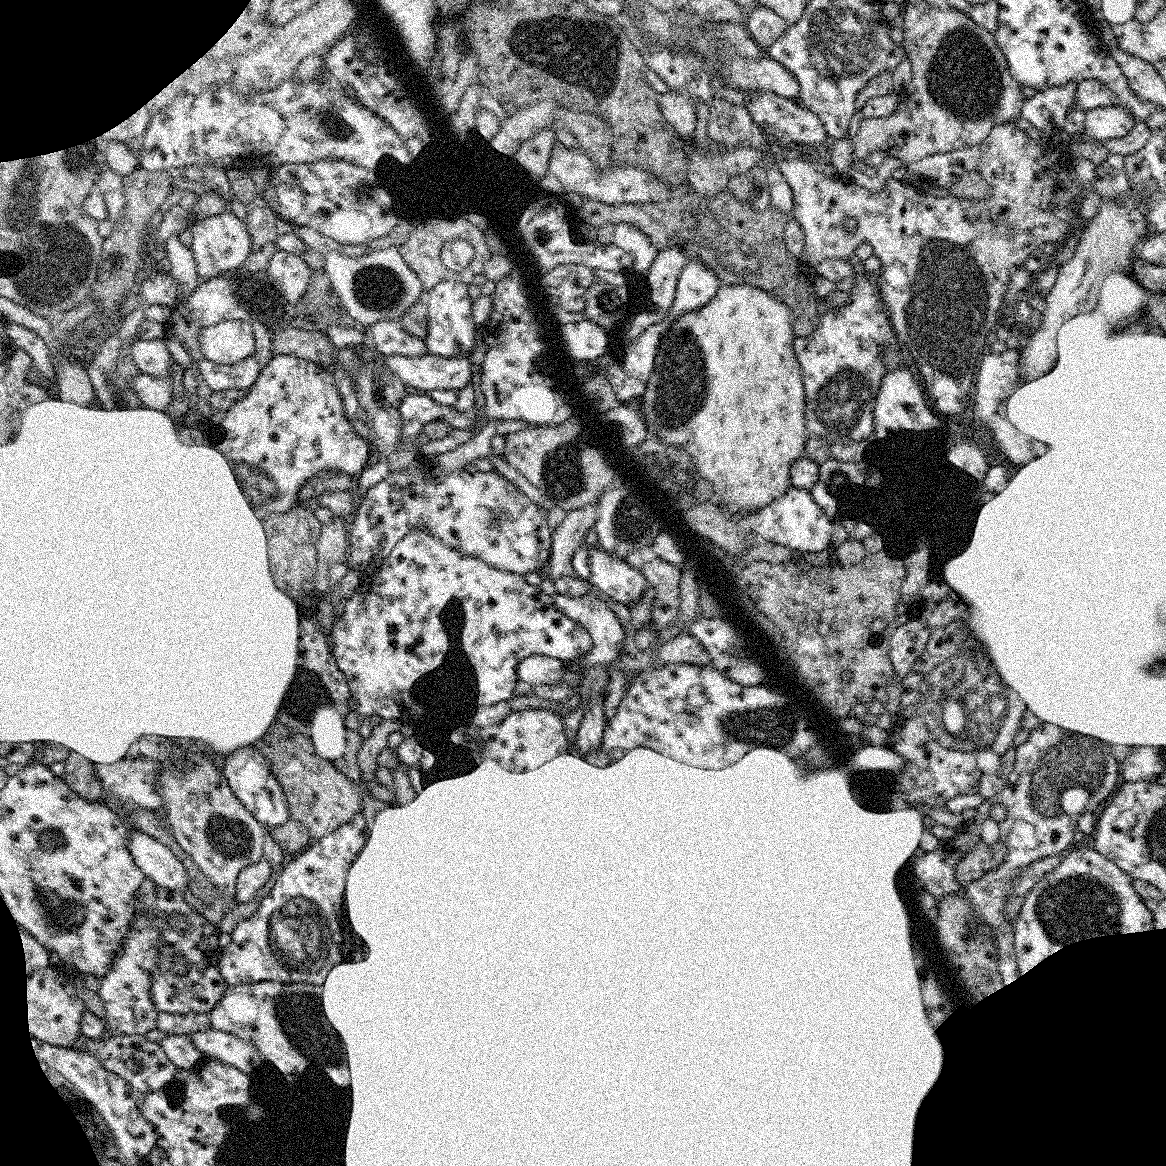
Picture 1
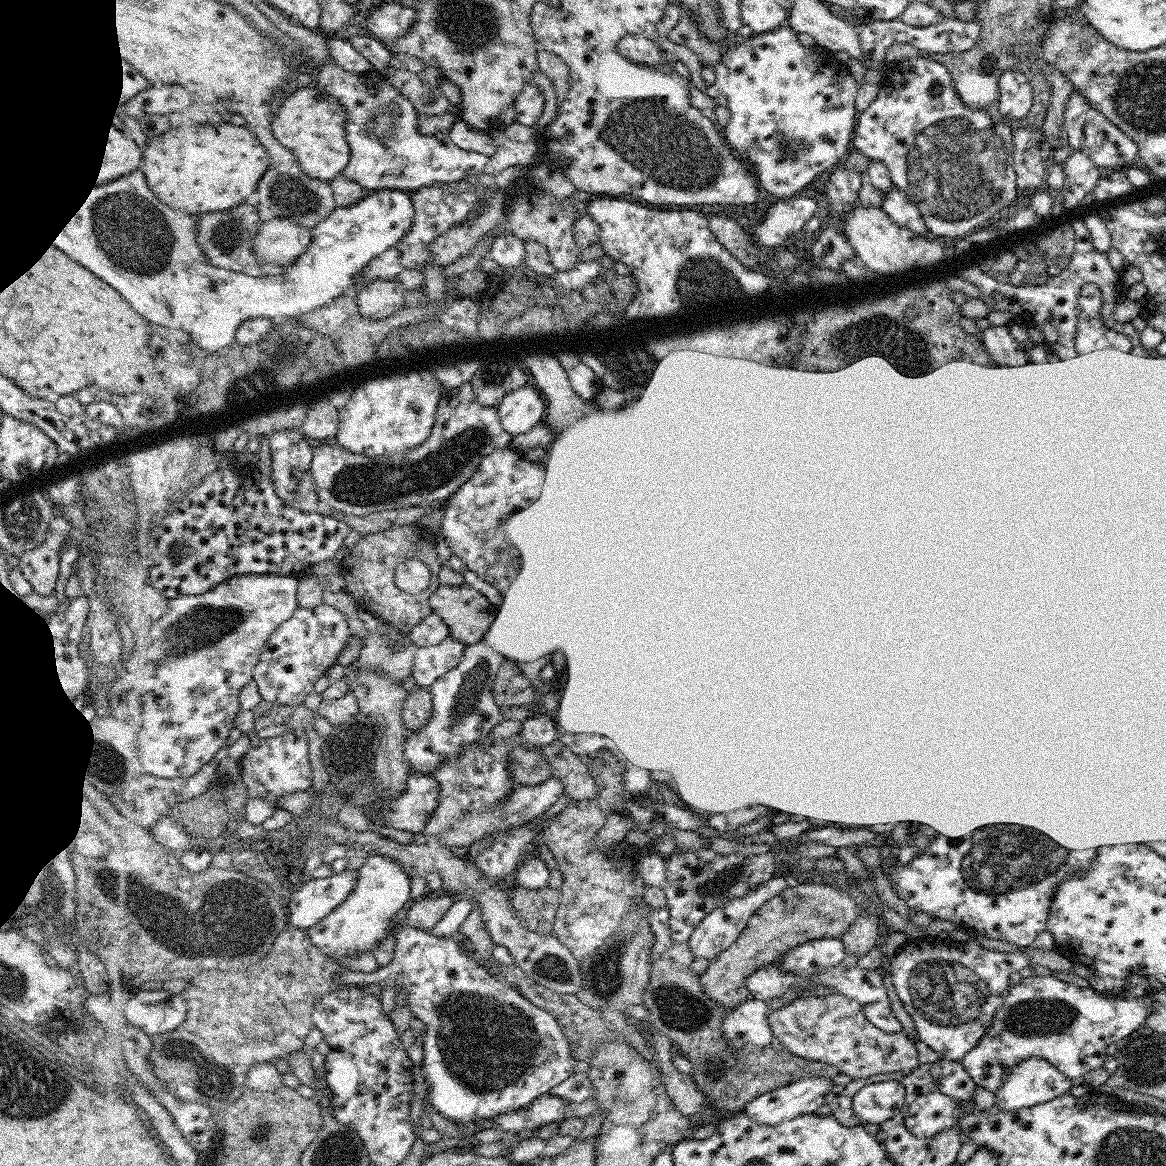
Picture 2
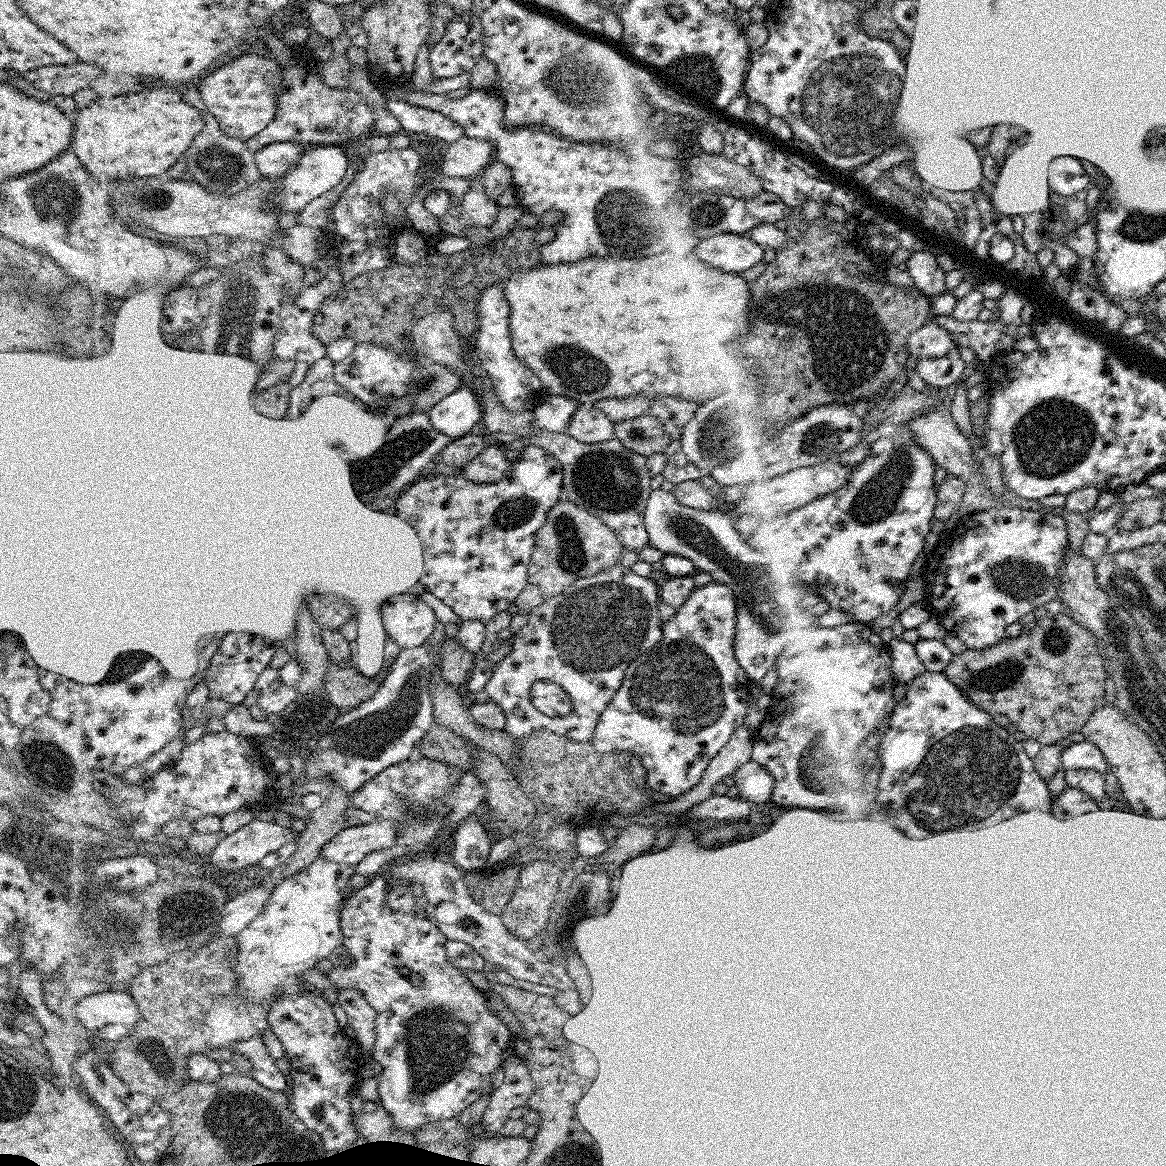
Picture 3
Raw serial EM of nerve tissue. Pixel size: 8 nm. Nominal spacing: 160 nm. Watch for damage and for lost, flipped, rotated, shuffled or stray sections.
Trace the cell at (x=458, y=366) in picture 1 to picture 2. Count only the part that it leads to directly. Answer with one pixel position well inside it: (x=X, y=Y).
(x=464, y=709)

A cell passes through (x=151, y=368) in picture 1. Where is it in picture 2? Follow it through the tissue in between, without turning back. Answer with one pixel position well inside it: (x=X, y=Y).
(x=316, y=900)

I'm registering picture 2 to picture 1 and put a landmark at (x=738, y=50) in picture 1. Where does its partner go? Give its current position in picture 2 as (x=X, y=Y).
(x=350, y=218)

